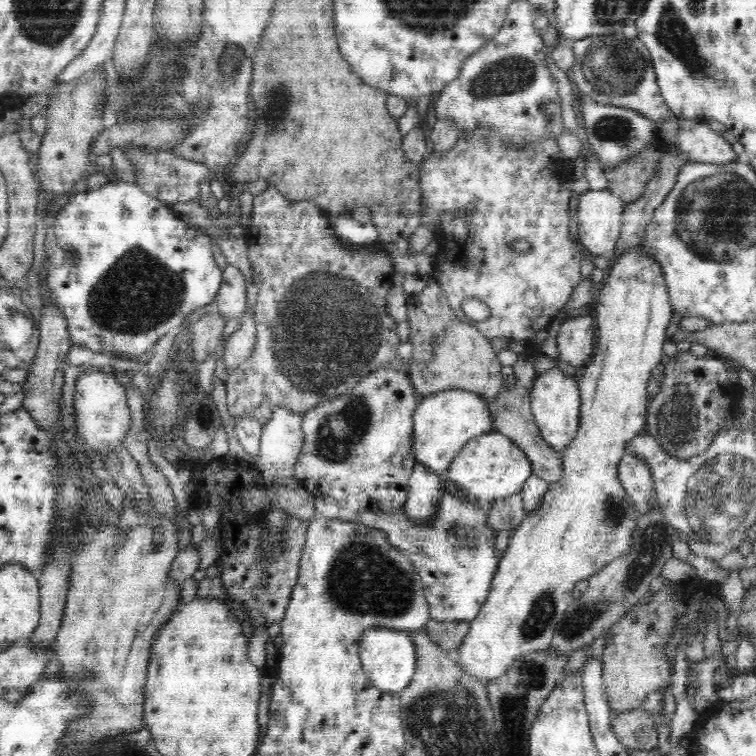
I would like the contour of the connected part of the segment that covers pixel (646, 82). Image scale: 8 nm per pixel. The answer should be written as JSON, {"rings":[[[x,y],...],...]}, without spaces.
{"rings":[[[621,34],[615,36],[598,35],[573,41],[571,46],[574,51],[575,61],[569,74],[579,97],[582,99],[588,98],[600,104],[635,110],[654,122],[660,119],[676,118],[670,107],[665,103],[664,97],[661,96],[649,50],[639,38],[628,40]]]}

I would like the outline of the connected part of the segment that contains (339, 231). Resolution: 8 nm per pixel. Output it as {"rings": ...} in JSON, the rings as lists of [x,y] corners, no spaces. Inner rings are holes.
{"rings":[[[344,210],[337,216],[333,230],[338,237],[353,244],[377,244],[379,232],[373,222],[361,223],[350,215],[351,210]]]}

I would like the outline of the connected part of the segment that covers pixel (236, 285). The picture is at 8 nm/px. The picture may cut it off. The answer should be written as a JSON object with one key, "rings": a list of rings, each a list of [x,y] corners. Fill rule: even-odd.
{"rings":[[[227,264],[222,269],[222,287],[215,297],[216,312],[230,324],[232,318],[240,318],[246,312],[246,283],[246,277],[235,266]]]}

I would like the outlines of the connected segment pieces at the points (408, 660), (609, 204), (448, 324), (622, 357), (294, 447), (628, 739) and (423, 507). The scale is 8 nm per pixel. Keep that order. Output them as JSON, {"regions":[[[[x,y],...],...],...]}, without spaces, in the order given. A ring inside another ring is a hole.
{"regions":[[[[383,626],[363,631],[359,642],[359,659],[371,684],[388,693],[400,694],[403,688],[410,686],[416,670],[416,649],[410,633]]],[[[587,190],[577,196],[574,201],[577,207],[578,234],[583,246],[593,255],[602,256],[615,249],[623,225],[625,202],[610,190]]],[[[428,276],[428,289],[410,296],[408,301],[408,322],[411,327],[409,339],[414,348],[408,375],[418,395],[424,396],[443,390],[465,390],[480,395],[485,400],[491,400],[504,390],[504,376],[501,363],[497,360],[497,353],[491,339],[480,333],[474,326],[461,322],[450,307],[448,300],[440,293],[438,283],[433,276]]],[[[636,244],[632,250],[626,250],[616,262],[614,262],[609,270],[608,278],[599,286],[597,299],[593,307],[595,313],[594,319],[597,324],[596,333],[596,350],[593,358],[588,362],[585,372],[580,382],[578,382],[578,389],[580,389],[580,423],[576,438],[572,438],[572,442],[564,449],[564,458],[562,458],[562,478],[560,482],[554,482],[548,486],[548,492],[544,494],[544,500],[540,502],[540,506],[532,512],[527,514],[525,512],[524,520],[520,524],[516,524],[514,534],[510,538],[508,548],[504,551],[500,559],[497,572],[492,580],[492,586],[487,596],[486,602],[481,606],[480,612],[469,622],[469,629],[464,637],[463,643],[459,649],[453,653],[453,658],[459,664],[461,671],[469,676],[475,676],[480,681],[488,684],[500,676],[504,676],[508,672],[508,668],[512,666],[512,662],[520,656],[535,653],[536,651],[543,651],[548,649],[552,639],[555,637],[555,630],[560,621],[565,618],[567,608],[573,603],[572,596],[573,589],[576,582],[582,579],[591,577],[592,574],[600,572],[604,566],[610,564],[611,560],[622,557],[629,553],[632,544],[632,531],[636,528],[639,518],[642,516],[638,510],[633,507],[632,501],[628,498],[622,483],[617,477],[617,470],[620,459],[627,452],[627,444],[635,436],[641,435],[645,432],[645,425],[647,424],[646,408],[648,408],[651,396],[648,394],[646,386],[650,372],[654,370],[658,364],[661,364],[663,355],[663,346],[669,344],[666,340],[666,329],[671,322],[674,310],[670,303],[670,295],[668,295],[668,287],[664,282],[663,272],[661,266],[652,260],[647,254],[643,254],[643,246]]],[[[276,405],[272,407],[270,420],[262,425],[259,455],[256,457],[255,468],[261,472],[261,476],[264,478],[262,480],[265,482],[266,487],[282,487],[276,484],[276,481],[274,481],[276,478],[293,478],[293,470],[305,441],[302,422],[303,418],[300,413]]],[[[638,708],[612,718],[612,731],[627,748],[650,752],[657,747],[658,733],[652,713]]],[[[416,461],[408,482],[408,496],[402,511],[410,521],[432,521],[439,509],[444,477]]]]}

